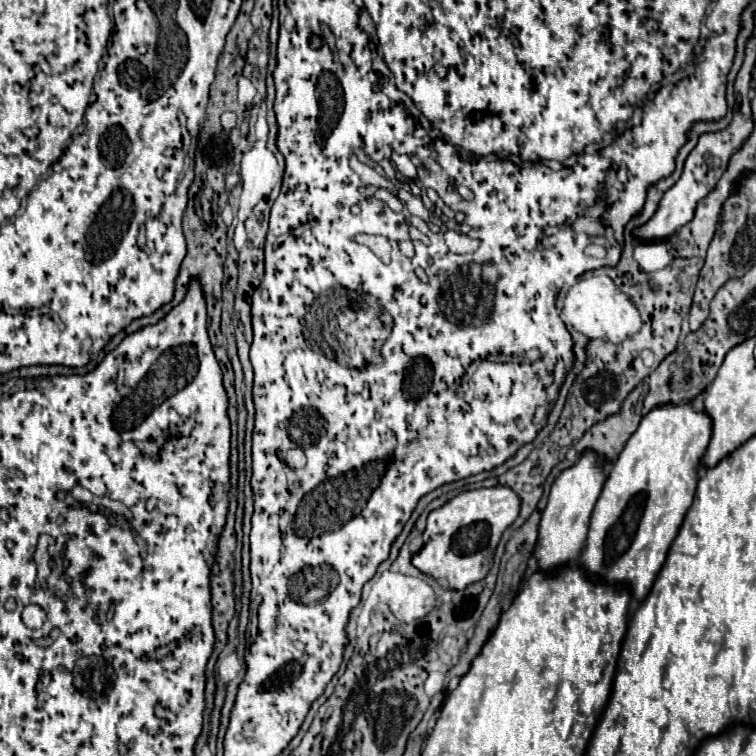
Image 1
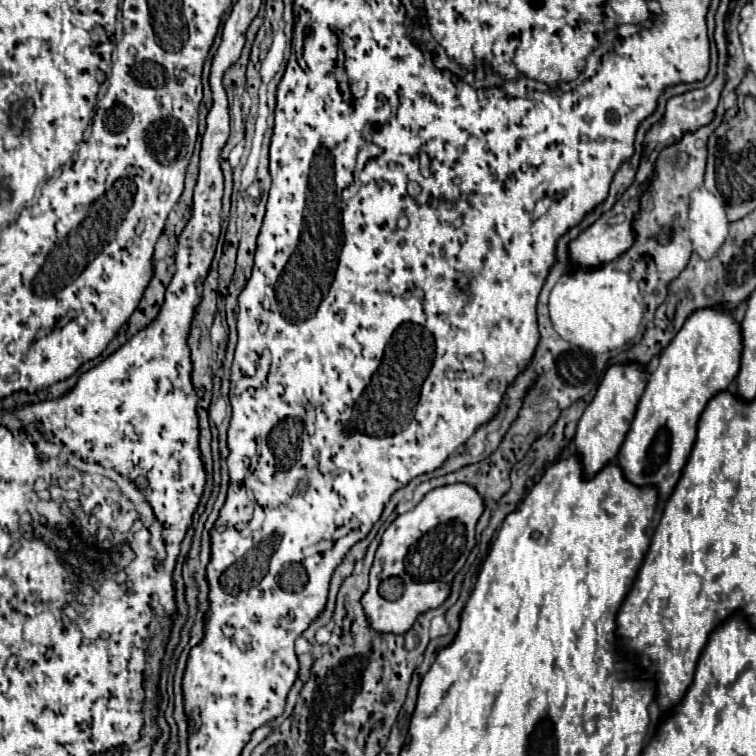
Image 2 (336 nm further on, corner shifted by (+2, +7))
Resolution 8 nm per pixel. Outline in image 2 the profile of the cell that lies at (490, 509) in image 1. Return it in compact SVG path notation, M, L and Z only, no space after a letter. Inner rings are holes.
M456 483L432 489L412 511L398 515L390 523L370 569L370 587L362 597L372 629L406 633L420 613L440 607L450 597L452 581L476 545L476 523L484 509L484 499L474 487ZM390 575L404 579L404 595L396 601L386 601L378 593L378 585Z

